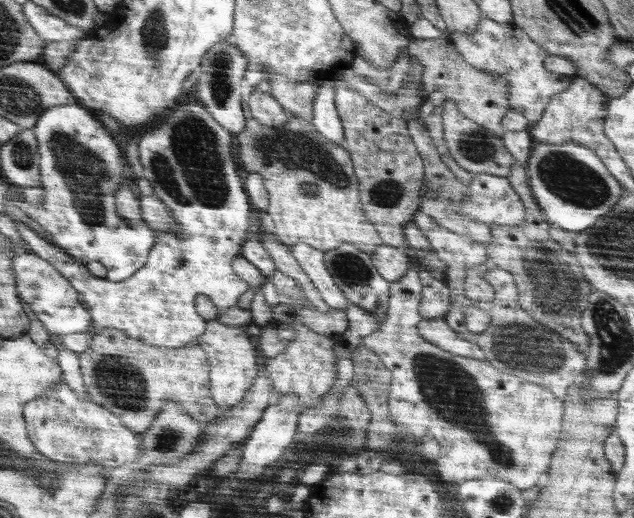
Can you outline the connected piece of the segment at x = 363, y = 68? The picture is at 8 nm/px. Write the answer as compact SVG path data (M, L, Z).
M403 50L399 54L399 60L395 60L395 64L388 69L374 67L371 62L359 56L354 59L350 69L362 78L370 80L382 94L398 94L400 88L406 84L408 74L412 72L410 56L408 50Z

